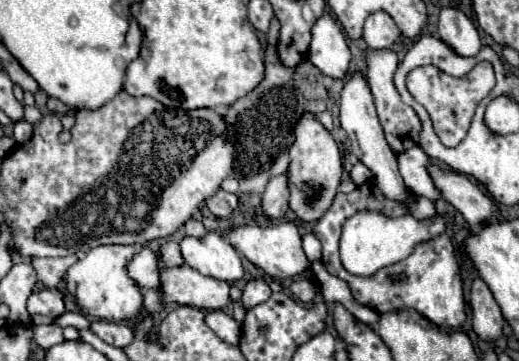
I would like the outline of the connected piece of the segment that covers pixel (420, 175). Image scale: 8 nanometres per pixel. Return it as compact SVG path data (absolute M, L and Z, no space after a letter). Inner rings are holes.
M411 147L397 159L399 159L399 173L411 193L415 193L419 197L427 197L431 201L437 201L441 197L439 189L435 187L429 171L427 171L429 157L423 153L421 147Z

